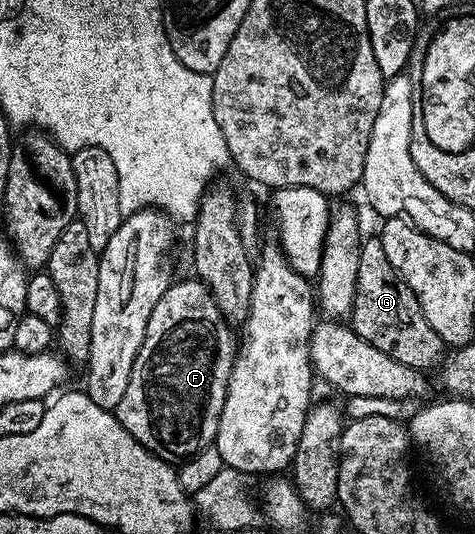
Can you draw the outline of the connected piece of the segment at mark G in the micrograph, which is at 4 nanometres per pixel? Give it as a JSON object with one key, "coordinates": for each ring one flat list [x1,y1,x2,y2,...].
{"coordinates":[[377,237,366,238,361,244,351,326,363,341,371,341,375,349,387,353,387,357,395,357,395,361,403,361,403,365,436,368,447,355,447,345,439,333,427,325,427,317,423,317,415,293,397,275,391,261,387,261,387,253,383,253,383,245]]}

